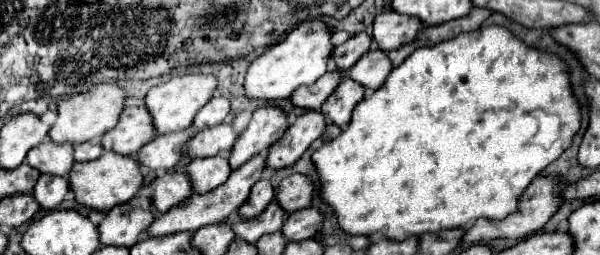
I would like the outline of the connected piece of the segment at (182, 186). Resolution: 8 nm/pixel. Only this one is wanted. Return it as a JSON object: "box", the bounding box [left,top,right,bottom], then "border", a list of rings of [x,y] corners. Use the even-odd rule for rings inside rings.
{"box":[150,173,194,215],"border":[[[160,173],[150,187],[154,189],[152,195],[152,209],[156,209],[156,215],[166,213],[172,205],[178,205],[180,201],[194,195],[192,185],[184,173]]]}

